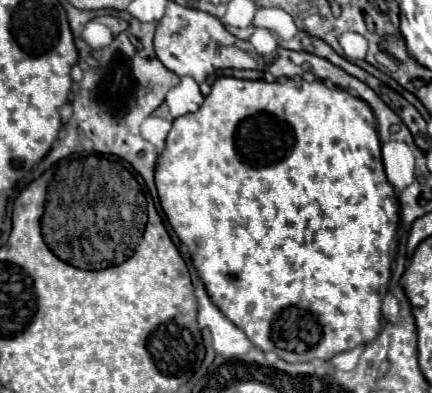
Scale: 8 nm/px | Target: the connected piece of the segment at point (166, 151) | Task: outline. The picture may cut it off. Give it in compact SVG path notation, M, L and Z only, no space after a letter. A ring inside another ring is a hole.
M221 76L213 82L209 96L205 98L205 102L201 104L201 108L193 114L185 114L173 120L173 128L167 136L167 144L161 152L161 156L157 158L157 172L155 172L155 184L157 184L157 192L159 192L159 200L161 200L161 208L171 224L171 228L175 230L175 234L179 236L181 242L187 242L187 246L191 246L191 260L195 262L201 280L207 288L207 294L211 296L211 300L217 304L217 308L235 324L239 326L249 340L261 348L263 352L275 352L279 358L283 358L285 362L311 362L311 360L329 360L341 352L353 350L355 346L367 344L371 340L377 338L377 334L381 332L381 324L383 324L383 312L381 312L381 302L387 294L387 286L389 286L389 276L391 276L391 263L396 254L395 235L397 232L397 222L399 222L399 202L397 202L397 194L393 190L393 186L387 182L385 178L385 170L383 170L383 160L381 160L381 142L375 130L375 116L369 108L369 104L365 104L361 98L341 90L341 88L327 88L321 80L313 80L307 82L305 78L289 78L289 80L277 80L277 82L265 82L265 80L237 80L237 78L229 78L229 76ZM273 164L281 164L279 170L273 170Z

